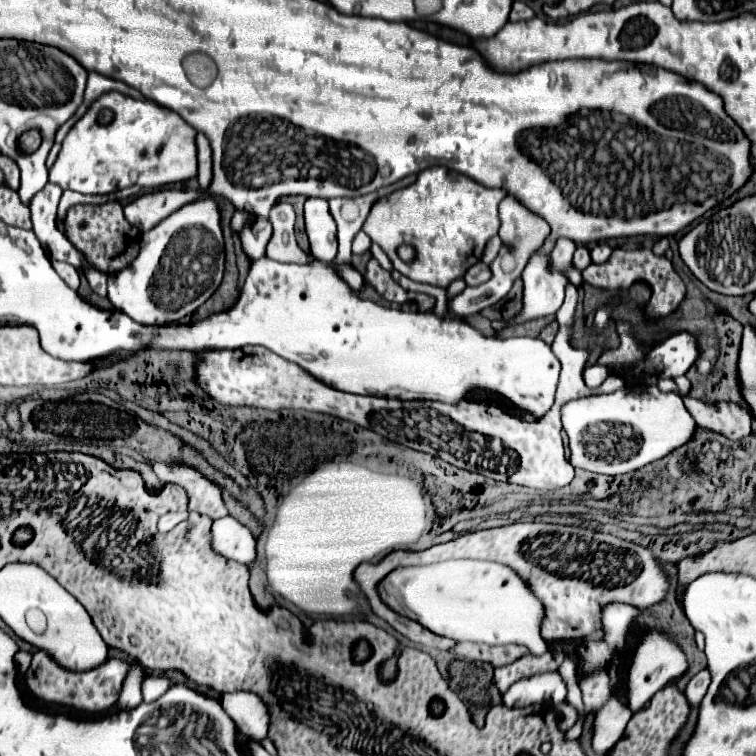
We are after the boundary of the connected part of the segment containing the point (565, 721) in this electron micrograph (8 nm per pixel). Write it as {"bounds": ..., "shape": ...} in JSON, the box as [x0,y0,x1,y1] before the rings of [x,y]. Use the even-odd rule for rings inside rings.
{"bounds":[558,702,576,730],"shape":[[[564,702],[564,704],[560,704],[558,706],[558,712],[560,712],[560,728],[562,730],[568,730],[568,728],[572,728],[574,726],[574,722],[576,722],[576,710],[568,704],[568,702]]]}

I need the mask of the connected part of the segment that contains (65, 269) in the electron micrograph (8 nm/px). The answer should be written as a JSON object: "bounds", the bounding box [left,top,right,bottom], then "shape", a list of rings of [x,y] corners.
{"bounds":[52,262,80,290],"shape":[[[52,262],[52,266],[54,266],[54,270],[58,272],[58,276],[64,278],[64,282],[66,282],[70,288],[78,290],[78,286],[80,286],[80,278],[78,278],[78,272],[76,272],[74,266],[70,266],[70,264],[62,264],[62,262]]]}

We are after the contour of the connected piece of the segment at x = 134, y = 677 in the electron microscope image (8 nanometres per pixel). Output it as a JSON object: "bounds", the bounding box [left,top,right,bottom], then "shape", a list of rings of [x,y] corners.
{"bounds":[118,664,144,708],"shape":[[[132,664],[132,670],[124,682],[124,688],[122,688],[122,694],[118,698],[118,706],[120,708],[134,708],[142,702],[142,694],[140,694],[140,682],[142,682],[142,676],[144,676],[144,670],[138,666],[138,664]]]}

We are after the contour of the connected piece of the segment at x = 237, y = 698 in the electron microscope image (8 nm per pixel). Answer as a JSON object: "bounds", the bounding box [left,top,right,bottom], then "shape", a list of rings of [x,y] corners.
{"bounds":[220,694,268,740],"shape":[[[222,694],[220,702],[244,736],[250,740],[262,740],[268,734],[268,708],[256,694]]]}

